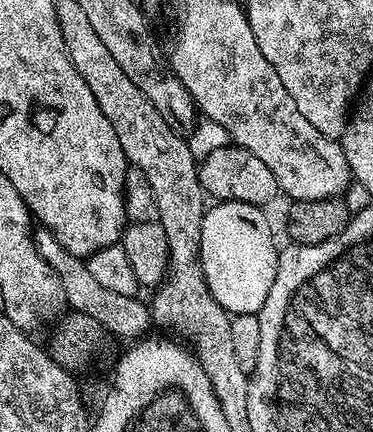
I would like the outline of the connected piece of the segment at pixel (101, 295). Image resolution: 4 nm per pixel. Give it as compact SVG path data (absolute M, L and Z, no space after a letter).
M37 227L33 231L35 246L38 248L39 255L54 268L56 275L59 276L59 282L63 286L63 294L67 307L75 313L90 316L96 320L101 327L109 334L116 335L127 340L136 340L143 337L151 327L151 309L132 295L130 297L119 295L118 292L111 291L98 283L98 280L91 275L87 266L87 261L74 256L60 244L53 240L53 234L44 227Z

